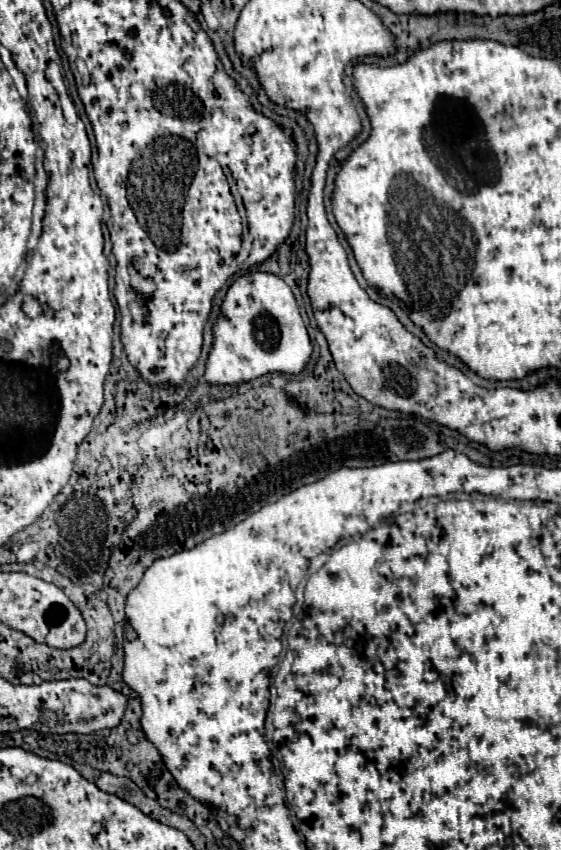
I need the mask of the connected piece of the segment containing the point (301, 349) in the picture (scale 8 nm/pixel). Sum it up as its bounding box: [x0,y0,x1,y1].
[206,272,312,384]

